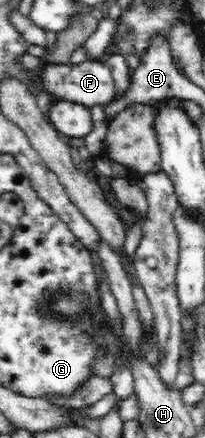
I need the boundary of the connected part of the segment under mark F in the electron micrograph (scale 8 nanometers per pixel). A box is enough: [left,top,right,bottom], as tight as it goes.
[35,58,121,107]

